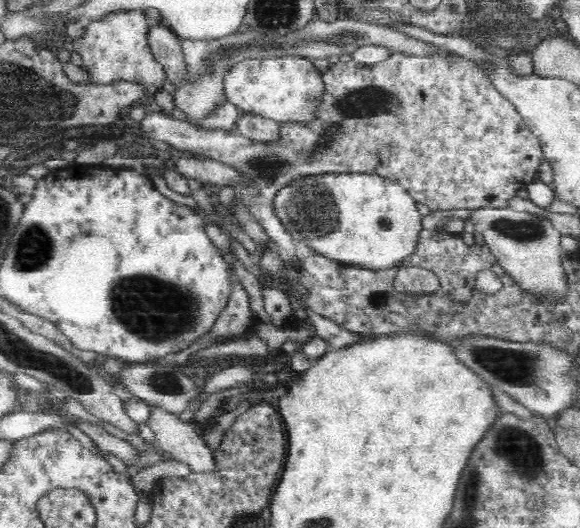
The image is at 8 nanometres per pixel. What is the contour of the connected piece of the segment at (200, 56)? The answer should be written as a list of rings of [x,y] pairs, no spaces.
[[[314,16],[302,28],[298,28],[297,31],[286,36],[268,35],[268,33],[248,28],[242,33],[234,33],[223,39],[206,40],[206,42],[181,39],[186,74],[184,74],[182,82],[174,88],[175,103],[178,110],[186,116],[185,120],[188,123],[204,122],[228,104],[224,88],[225,80],[231,74],[230,72],[242,62],[248,62],[248,60],[264,62],[264,60],[280,58],[330,60],[330,58],[351,55],[357,48],[363,46],[381,46],[394,51],[416,53],[416,55],[427,55],[440,49],[431,46],[431,44],[423,44],[423,42],[410,38],[400,31],[356,21],[349,17],[343,20],[327,21],[322,17]]]

